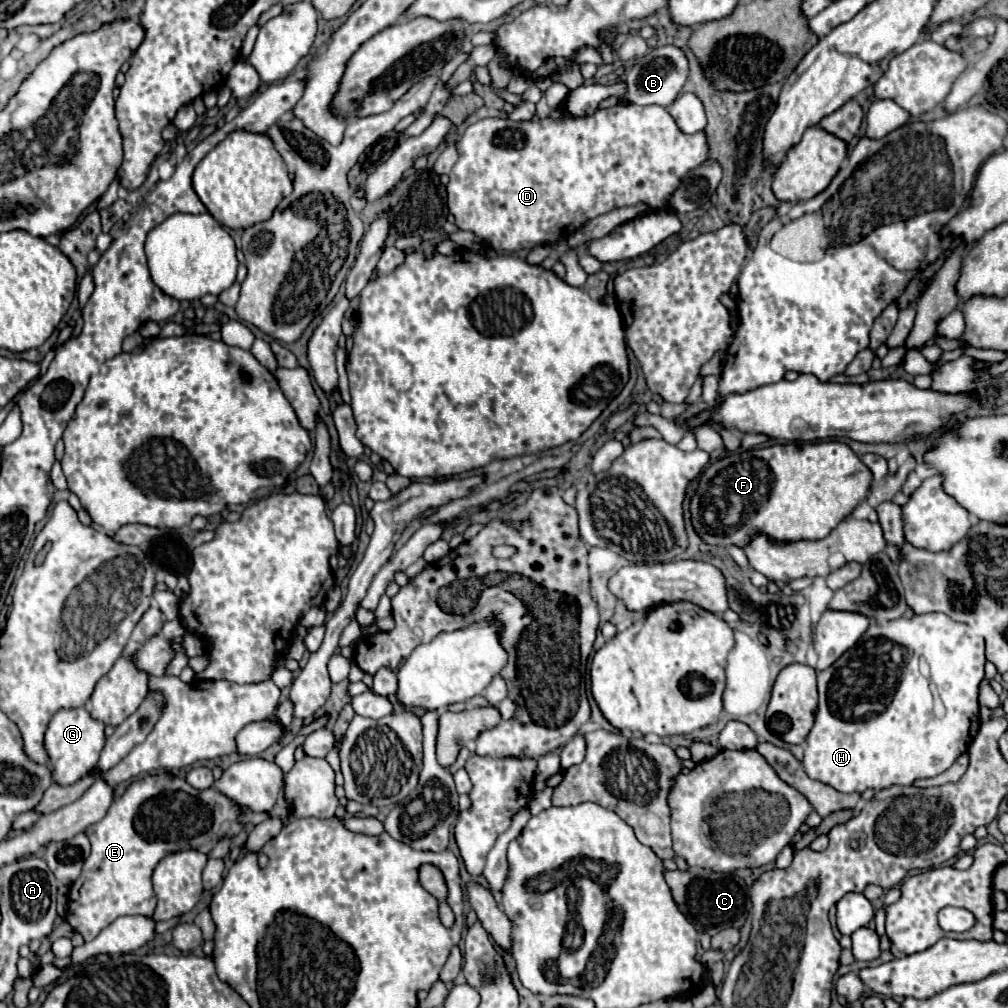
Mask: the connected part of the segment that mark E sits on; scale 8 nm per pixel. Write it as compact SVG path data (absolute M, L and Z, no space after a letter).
M168 773L146 775L128 785L126 793L118 797L108 809L106 817L86 829L86 835L92 843L92 853L84 863L80 879L72 885L68 897L68 913L66 921L72 925L76 933L84 937L84 941L92 941L104 927L108 927L114 919L124 915L144 915L150 917L156 907L156 895L152 891L152 871L158 861L170 853L186 851L186 849L204 849L210 841L218 841L220 837L236 835L244 825L238 821L242 809L230 801L224 793L216 789L196 791L180 777L172 777Z

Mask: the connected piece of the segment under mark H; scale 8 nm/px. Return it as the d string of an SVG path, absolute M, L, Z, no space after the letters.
M924 613L924 615L914 615L910 619L898 617L884 625L872 623L864 631L864 637L860 637L860 641L852 649L848 649L840 659L836 659L828 669L818 673L820 705L816 711L814 727L806 739L806 751L804 751L804 759L802 759L802 765L808 773L808 777L822 781L842 793L862 793L866 789L880 791L880 789L886 789L892 785L912 785L916 779L940 775L956 761L956 757L966 753L968 745L972 743L972 739L978 733L978 727L980 727L978 691L980 691L980 683L984 681L984 663L986 663L984 639L978 637L976 633L972 633L972 629L968 625L956 623L950 617L946 617L944 613Z

